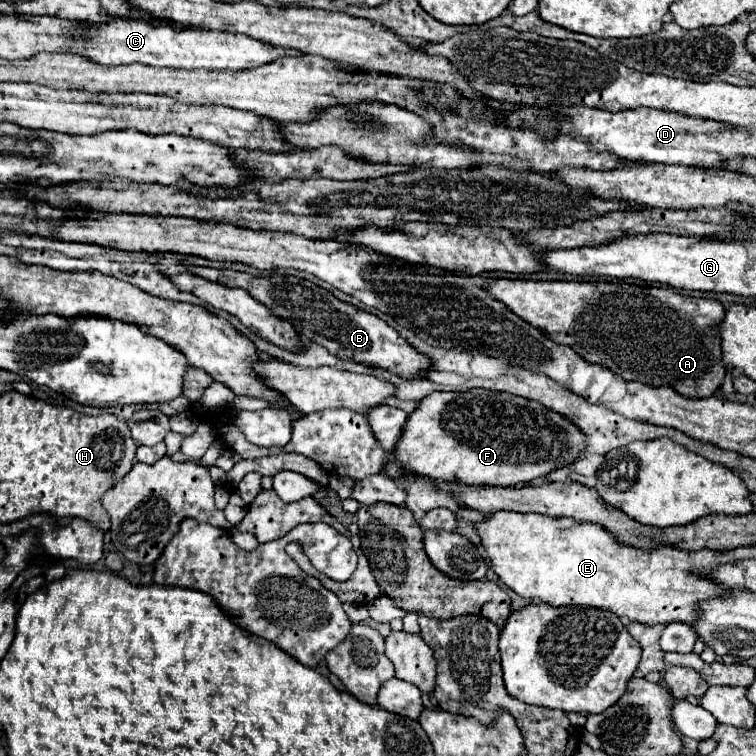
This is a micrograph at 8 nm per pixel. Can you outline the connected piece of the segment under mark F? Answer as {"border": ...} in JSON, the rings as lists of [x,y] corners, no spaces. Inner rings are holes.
{"border":[[[488,389],[432,393],[410,413],[394,459],[386,463],[384,473],[394,481],[408,473],[428,477],[436,483],[456,479],[472,487],[524,485],[546,477],[558,467],[570,465],[580,455],[584,443],[586,437],[574,423],[518,395]]]}

